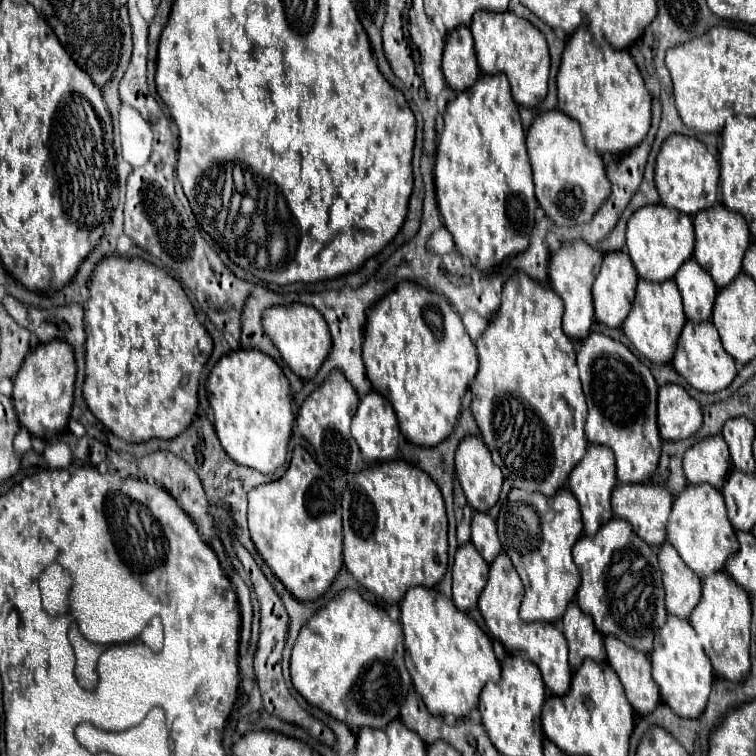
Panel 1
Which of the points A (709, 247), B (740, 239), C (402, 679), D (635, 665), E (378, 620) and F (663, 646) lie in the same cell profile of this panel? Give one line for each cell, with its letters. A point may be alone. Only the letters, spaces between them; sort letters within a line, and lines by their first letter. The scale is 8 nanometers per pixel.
A B
C E
D
F

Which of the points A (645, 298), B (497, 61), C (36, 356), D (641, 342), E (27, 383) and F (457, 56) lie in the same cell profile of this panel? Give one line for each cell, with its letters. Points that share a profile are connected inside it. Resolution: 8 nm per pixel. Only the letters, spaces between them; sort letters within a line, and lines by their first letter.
A D
B
C E
F

